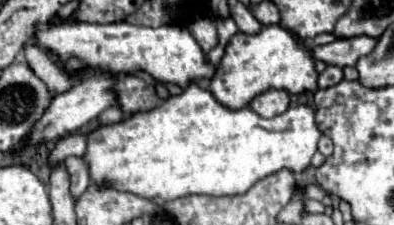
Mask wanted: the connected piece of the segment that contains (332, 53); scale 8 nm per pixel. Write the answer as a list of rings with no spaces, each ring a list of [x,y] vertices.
[[[337,39],[333,43],[321,45],[321,47],[311,47],[313,59],[321,59],[327,65],[337,65],[337,67],[347,67],[355,65],[359,57],[371,53],[371,47],[375,47],[377,39]]]

